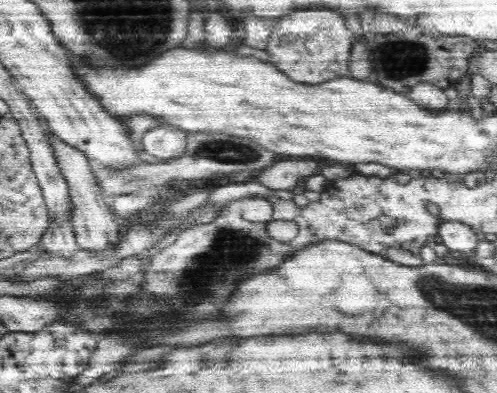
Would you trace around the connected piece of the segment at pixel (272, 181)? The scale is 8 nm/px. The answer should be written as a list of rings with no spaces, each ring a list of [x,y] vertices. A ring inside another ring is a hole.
[[[310,158],[280,161],[263,169],[255,177],[272,190],[292,191],[299,179],[312,176],[318,166],[319,162]]]

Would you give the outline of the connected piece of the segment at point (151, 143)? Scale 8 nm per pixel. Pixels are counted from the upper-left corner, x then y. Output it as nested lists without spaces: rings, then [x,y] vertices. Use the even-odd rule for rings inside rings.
[[[154,126],[142,136],[143,149],[152,156],[166,160],[179,157],[185,149],[186,134],[168,126]]]

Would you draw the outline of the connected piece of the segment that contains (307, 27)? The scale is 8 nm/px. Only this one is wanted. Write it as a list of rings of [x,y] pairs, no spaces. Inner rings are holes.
[[[304,8],[294,10],[288,16],[280,16],[274,32],[270,34],[268,54],[276,67],[294,80],[308,84],[347,76],[347,66],[356,38],[346,28],[344,16],[332,8]]]

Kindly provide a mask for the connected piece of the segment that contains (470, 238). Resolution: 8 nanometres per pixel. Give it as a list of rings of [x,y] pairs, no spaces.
[[[446,222],[440,226],[438,236],[451,254],[472,256],[481,242],[474,227],[463,222]]]

